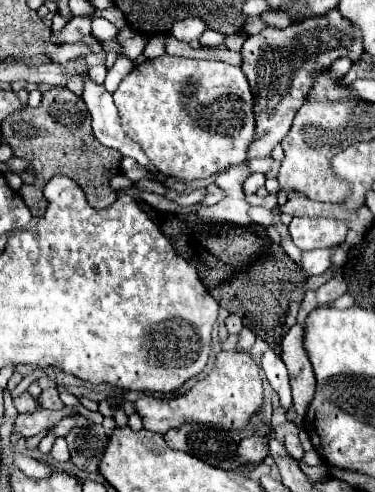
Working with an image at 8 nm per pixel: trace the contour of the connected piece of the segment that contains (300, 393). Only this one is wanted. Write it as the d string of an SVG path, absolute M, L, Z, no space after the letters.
M295 324L281 342L281 350L283 350L281 358L289 368L291 390L293 390L293 410L297 414L295 424L299 428L303 426L303 416L315 394L315 374L307 358L307 352L303 348L303 334L305 334L303 328L305 328L303 324Z

